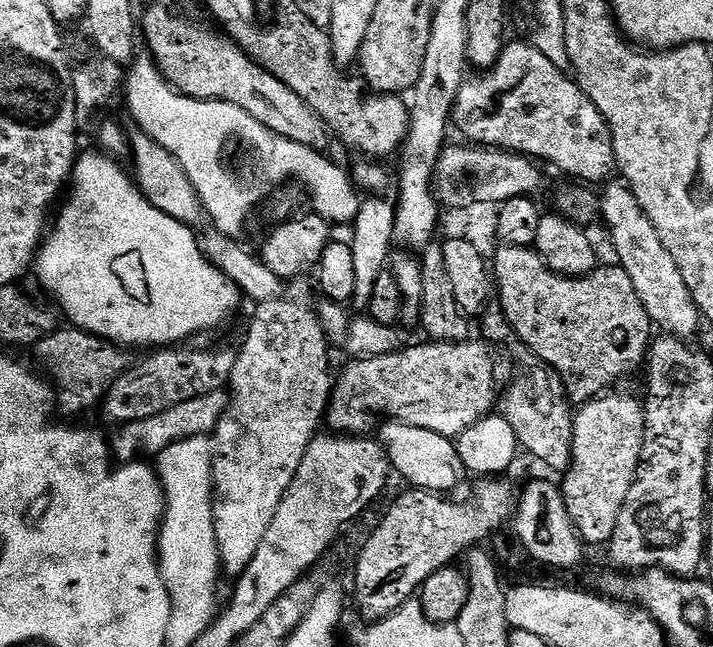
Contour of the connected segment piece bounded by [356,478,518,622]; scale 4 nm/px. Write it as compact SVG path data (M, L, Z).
M480 478L475 481L476 485L472 488L472 497L469 500L452 500L456 498L449 498L447 495L431 492L430 490L422 490L421 488L409 487L408 492L404 492L388 509L384 512L384 517L380 520L380 525L373 530L368 536L368 541L364 544L364 549L360 552L360 557L356 560L356 604L360 607L360 612L365 616L365 621L375 622L386 618L390 614L396 612L402 605L404 605L408 600L413 599L419 593L421 586L426 582L426 578L430 578L430 574L434 574L438 570L449 567L453 563L452 560L455 556L463 557L465 553L469 550L483 545L485 542L483 540L488 540L491 538L492 534L504 523L511 521L514 516L514 509L516 507L516 501L518 499L517 489L511 488L510 485L504 481L504 478Z

